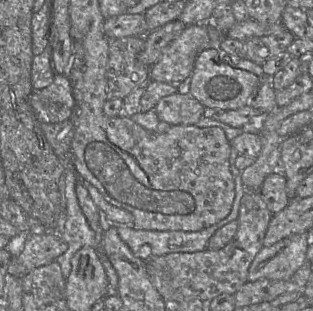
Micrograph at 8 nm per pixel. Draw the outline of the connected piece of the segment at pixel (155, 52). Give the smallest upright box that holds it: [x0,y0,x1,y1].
[138,19,187,66]

